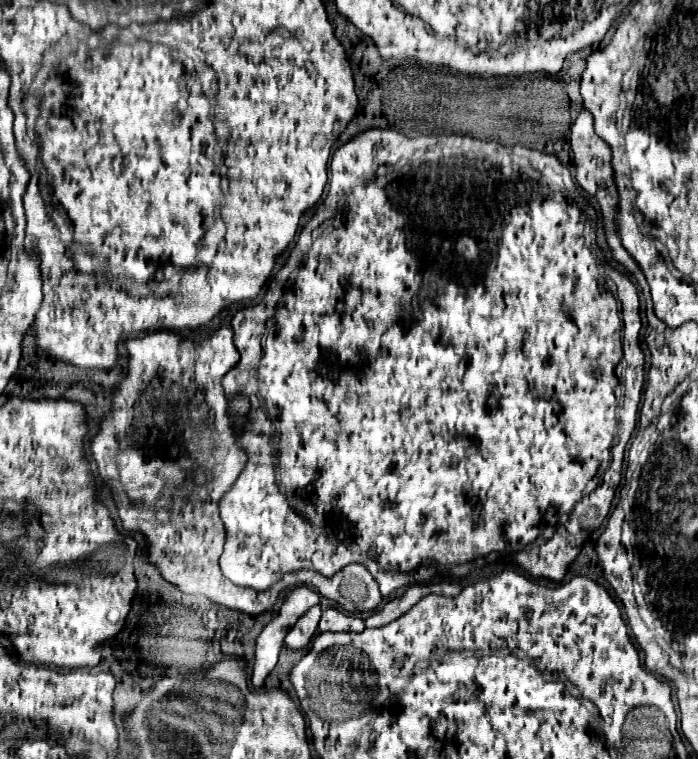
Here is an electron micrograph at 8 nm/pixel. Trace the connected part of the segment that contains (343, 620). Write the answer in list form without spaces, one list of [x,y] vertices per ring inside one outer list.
[[[326,608],[320,616],[318,630],[320,632],[348,632],[352,616],[340,612],[338,608]]]

